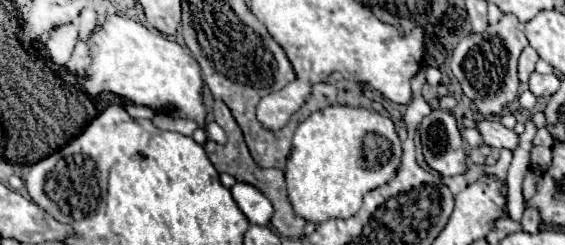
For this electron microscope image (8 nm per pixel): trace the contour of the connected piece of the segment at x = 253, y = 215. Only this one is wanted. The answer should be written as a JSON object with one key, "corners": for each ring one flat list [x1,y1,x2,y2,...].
{"corners":[[238,181,230,191,232,191,232,197,238,203,240,211,248,217,248,221,252,225,270,223,274,207,272,207,272,203,268,203,268,199,264,197,262,191,258,191,256,187,252,187,250,183,244,183,244,181]]}

